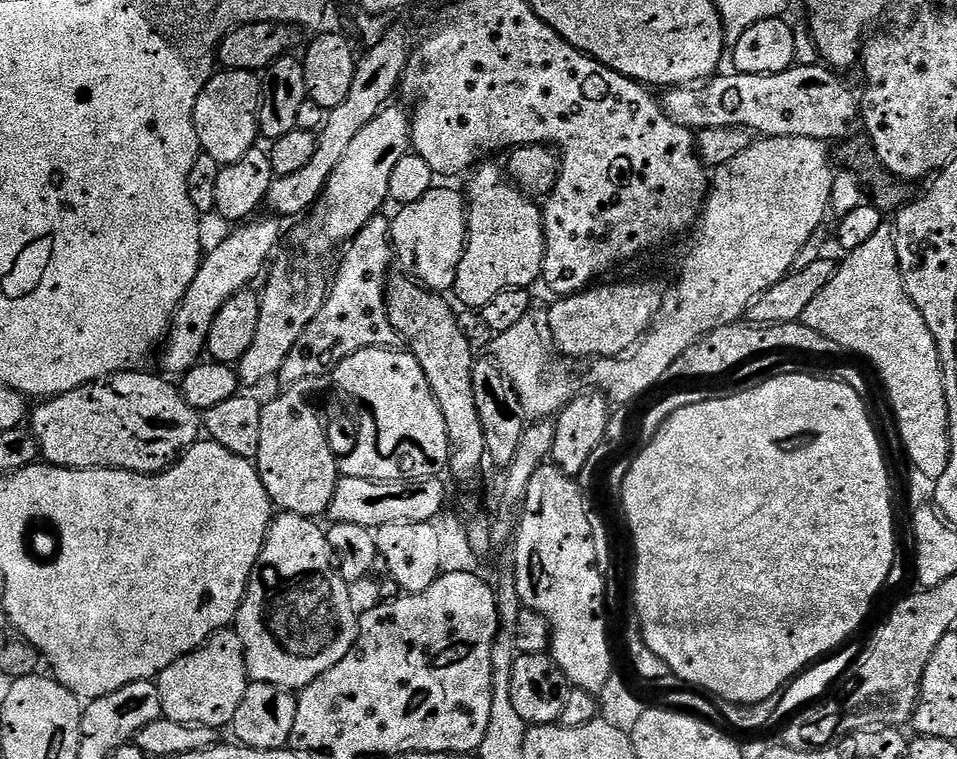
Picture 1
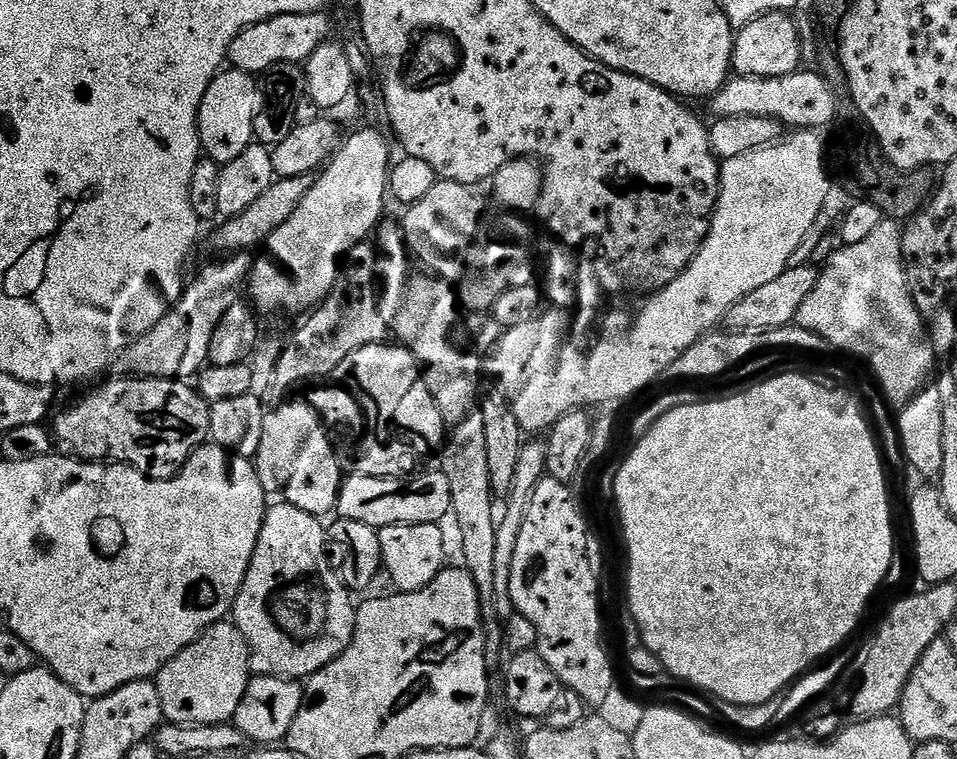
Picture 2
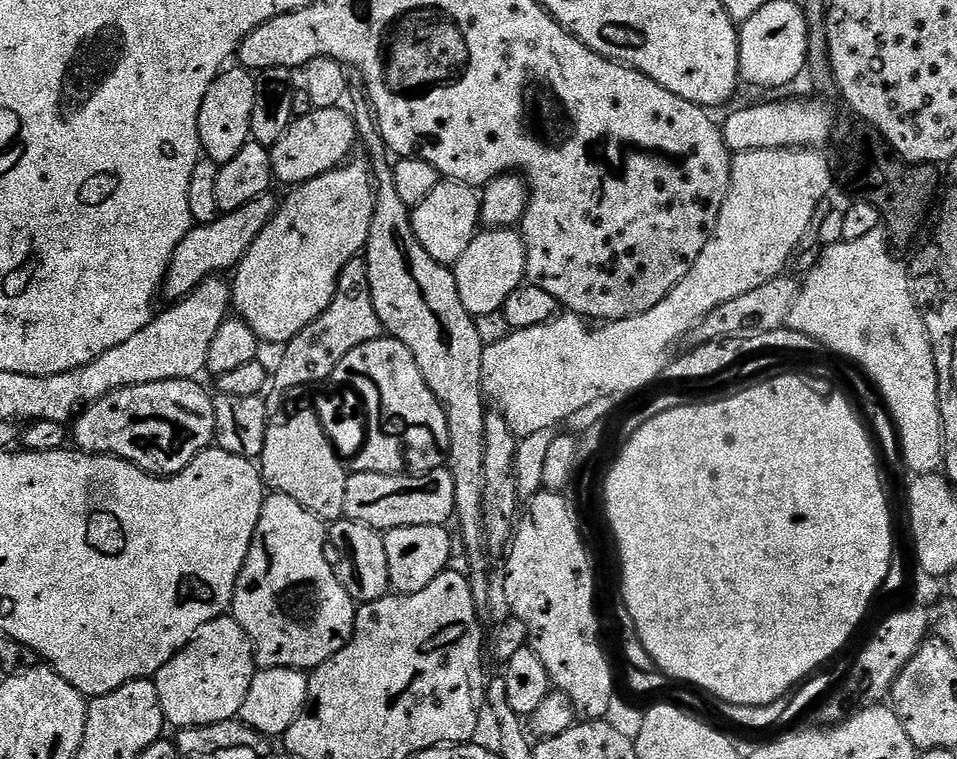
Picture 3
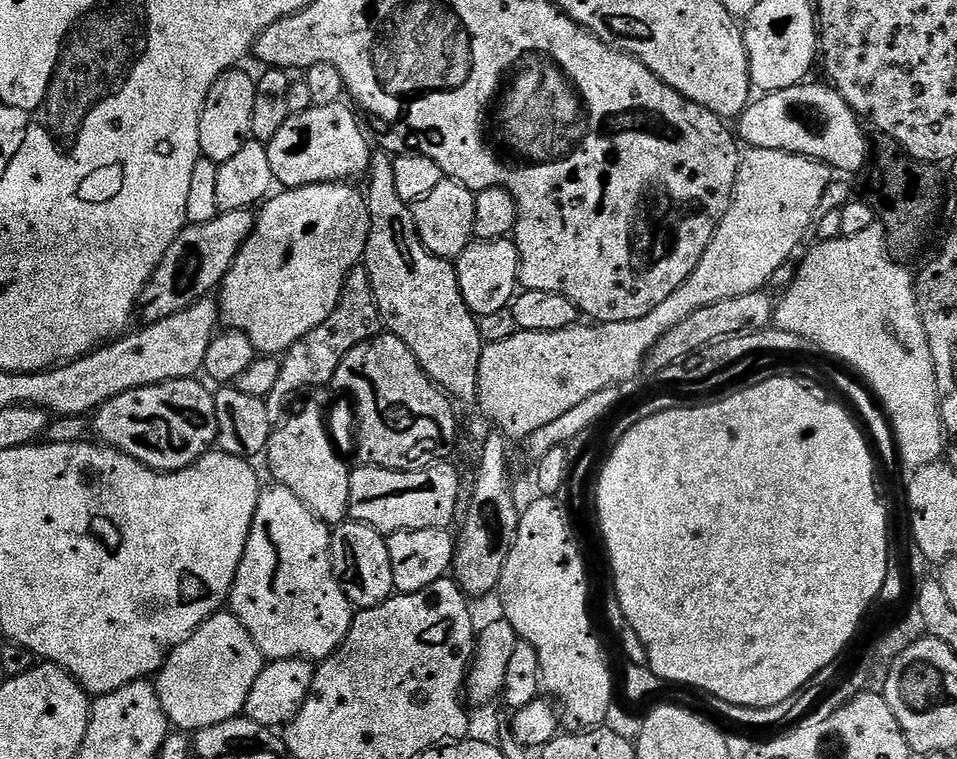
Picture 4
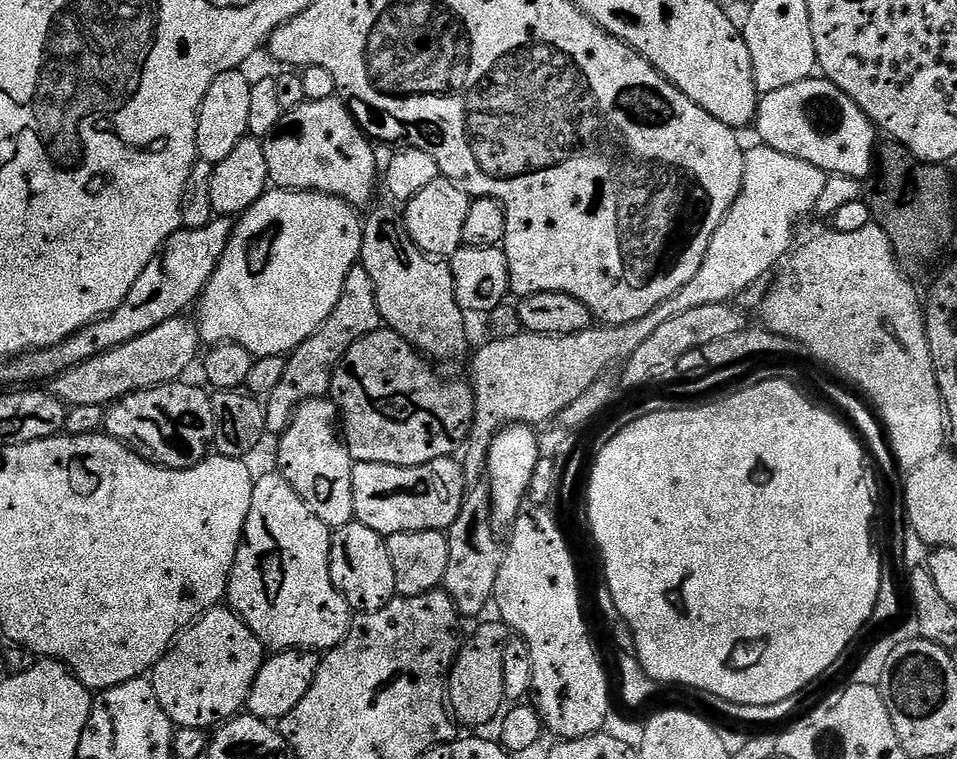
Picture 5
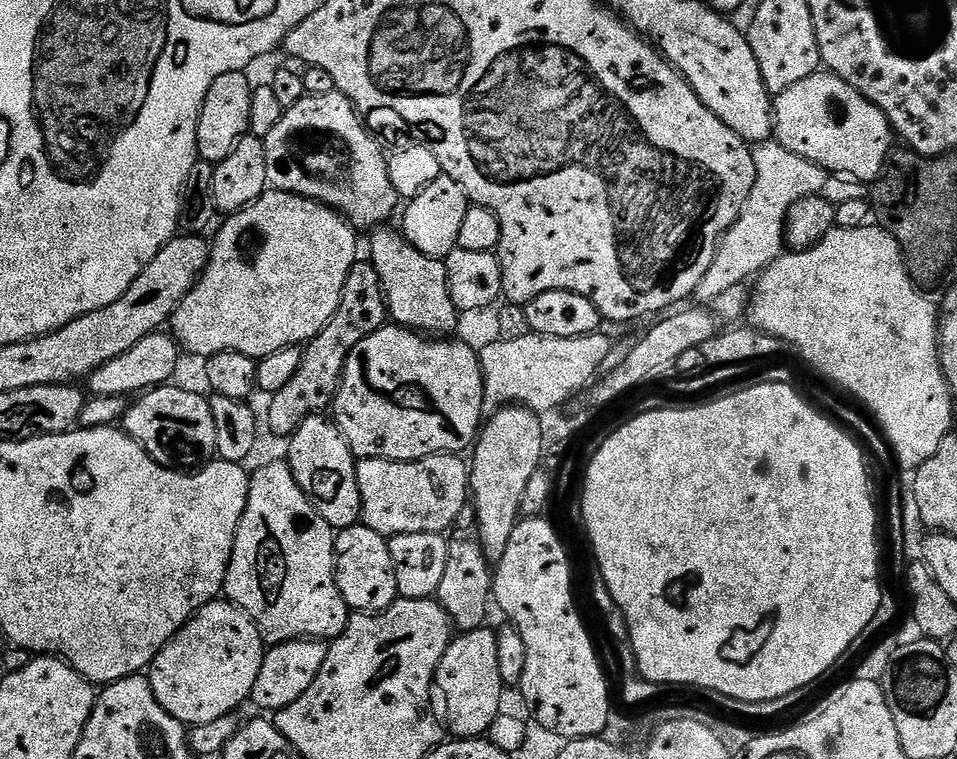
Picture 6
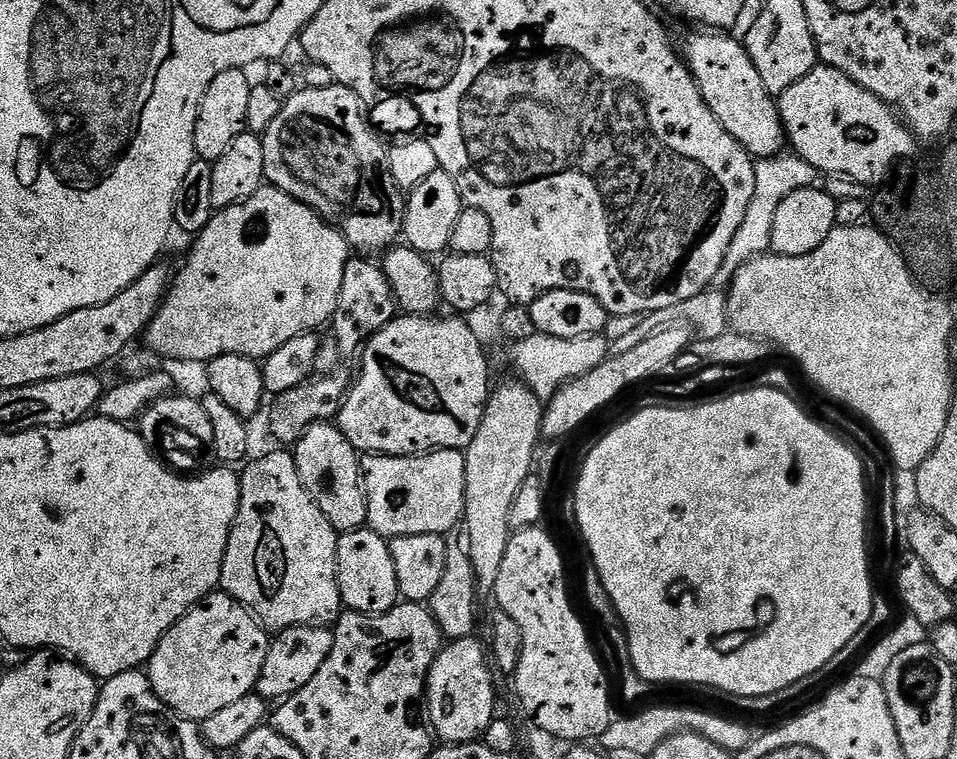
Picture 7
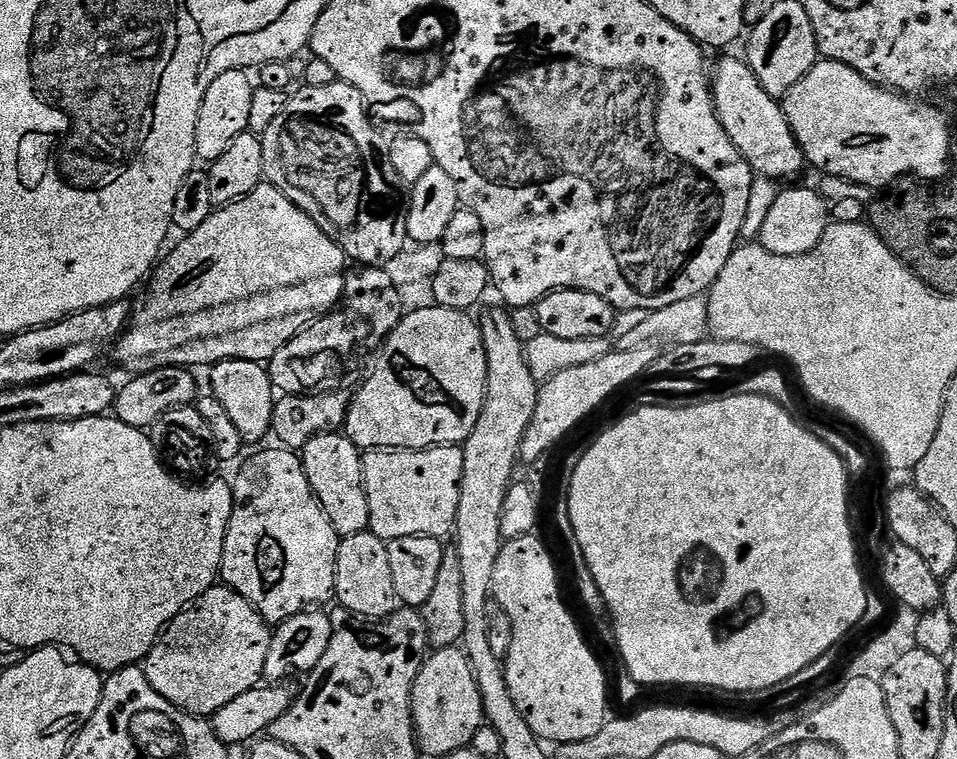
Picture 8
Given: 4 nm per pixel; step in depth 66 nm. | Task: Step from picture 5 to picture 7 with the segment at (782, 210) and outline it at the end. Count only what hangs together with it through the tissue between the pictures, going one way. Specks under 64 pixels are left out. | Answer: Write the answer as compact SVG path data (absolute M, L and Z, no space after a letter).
M795 154L760 158L755 161L755 165L754 198L750 202L750 210L746 210L746 218L742 218L742 226L738 226L738 234L734 234L734 238L730 242L730 250L726 250L726 258L716 275L715 283L720 286L731 285L732 278L739 268L769 251L774 214L777 213L782 200L792 191L799 188L810 188L817 183L816 169L809 166L801 156Z

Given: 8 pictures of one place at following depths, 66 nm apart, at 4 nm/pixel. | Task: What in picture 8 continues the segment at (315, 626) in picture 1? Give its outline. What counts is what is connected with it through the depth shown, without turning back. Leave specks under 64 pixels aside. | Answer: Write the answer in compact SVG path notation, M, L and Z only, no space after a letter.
M271 447L265 452L254 453L248 461L245 459L236 472L236 480L231 481L232 513L222 546L220 580L242 594L263 620L275 626L300 612L323 605L320 604L323 600L333 599L336 559L342 537L336 533L330 518L326 518L326 510L322 510L318 502L316 491L306 478L303 459L295 451Z

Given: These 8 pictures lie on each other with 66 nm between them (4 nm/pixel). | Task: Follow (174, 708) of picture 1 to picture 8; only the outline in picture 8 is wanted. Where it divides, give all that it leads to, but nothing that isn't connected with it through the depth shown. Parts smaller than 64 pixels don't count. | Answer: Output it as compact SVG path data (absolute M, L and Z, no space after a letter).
M217 586L206 590L187 608L183 608L174 619L168 623L168 627L160 633L156 644L150 650L150 654L142 662L142 667L150 686L162 694L174 706L178 706L184 712L191 712L194 716L211 718L226 702L238 698L238 694L246 694L246 690L257 687L264 680L264 667L266 666L266 654L270 654L270 642L273 629L268 621L263 620L238 594L230 587Z

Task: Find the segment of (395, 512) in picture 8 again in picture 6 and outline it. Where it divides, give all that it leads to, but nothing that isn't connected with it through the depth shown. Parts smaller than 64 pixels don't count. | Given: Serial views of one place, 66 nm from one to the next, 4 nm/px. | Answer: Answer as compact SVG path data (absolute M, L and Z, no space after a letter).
M441 454L421 460L361 460L356 461L358 490L362 498L362 523L378 535L391 538L398 534L423 532L447 533L455 525L460 512L470 500L470 468L459 455Z

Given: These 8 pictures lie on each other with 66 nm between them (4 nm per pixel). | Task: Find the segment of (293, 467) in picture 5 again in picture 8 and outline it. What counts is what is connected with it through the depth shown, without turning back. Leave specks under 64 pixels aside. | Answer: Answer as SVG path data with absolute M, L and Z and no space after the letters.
M331 432L318 438L310 438L302 450L302 459L306 478L316 491L326 518L334 526L340 537L353 536L359 532L369 531L370 502L366 502L364 475L362 474L362 452L347 434Z

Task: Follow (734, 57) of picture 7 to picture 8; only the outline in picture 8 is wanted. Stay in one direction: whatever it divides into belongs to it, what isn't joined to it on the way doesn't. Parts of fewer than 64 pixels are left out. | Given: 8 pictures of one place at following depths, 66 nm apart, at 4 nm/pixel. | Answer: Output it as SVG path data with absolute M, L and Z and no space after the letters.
M743 59L722 61L720 69L717 72L715 69L714 72L712 99L716 102L716 113L726 130L726 134L730 134L730 142L734 142L734 146L738 146L742 158L746 158L746 162L752 167L753 173L757 177L777 182L783 182L783 180L790 180L786 182L795 181L792 179L803 168L806 168L804 151L800 149L794 134L790 130L790 122L786 122L786 114L781 101L775 96L766 94L766 90L762 90L762 82L758 82L754 70L748 63Z

